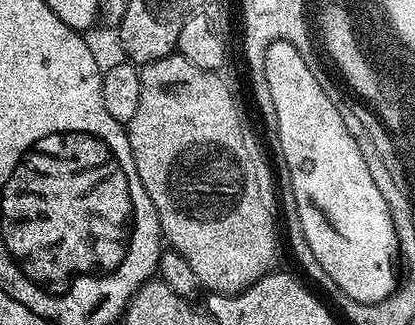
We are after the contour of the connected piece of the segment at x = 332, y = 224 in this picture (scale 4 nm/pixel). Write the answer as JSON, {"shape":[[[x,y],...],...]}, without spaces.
{"shape":[[[288,40],[271,42],[269,47],[265,49],[267,88],[271,88],[271,100],[275,104],[275,116],[277,117],[277,133],[275,138],[276,141],[281,141],[281,158],[285,161],[286,168],[289,169],[287,182],[293,188],[294,204],[297,209],[299,224],[302,226],[303,236],[307,236],[307,244],[311,244],[311,252],[315,256],[315,260],[319,260],[319,264],[323,264],[323,272],[327,272],[327,276],[331,276],[331,280],[335,280],[337,289],[342,290],[347,296],[351,296],[351,300],[363,302],[383,301],[385,297],[391,296],[399,285],[399,270],[397,274],[397,268],[399,269],[399,253],[395,227],[393,227],[391,222],[387,203],[383,200],[382,194],[379,193],[379,189],[377,189],[375,181],[372,179],[371,172],[368,171],[368,161],[363,158],[358,144],[353,139],[353,132],[344,123],[342,111],[339,109],[339,106],[336,106],[329,99],[328,92],[321,87],[320,80],[313,75],[312,68],[305,63],[305,58],[300,52],[302,51]]]}

